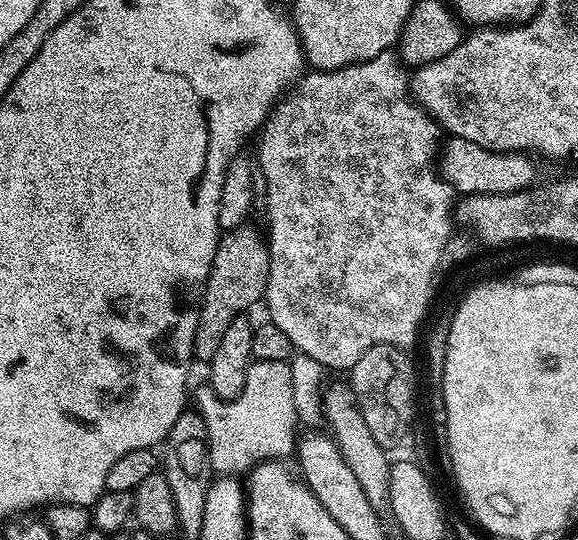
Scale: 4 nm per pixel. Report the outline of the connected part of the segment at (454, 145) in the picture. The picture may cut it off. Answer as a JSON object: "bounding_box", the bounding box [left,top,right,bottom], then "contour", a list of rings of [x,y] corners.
{"bounding_box":[438,138,537,195],"contour":[[[465,138],[447,139],[448,147],[438,154],[438,173],[445,182],[452,185],[457,195],[470,194],[509,194],[519,190],[527,190],[537,181],[535,157],[524,152],[498,152],[482,148],[482,144],[474,144],[474,140]]]}

